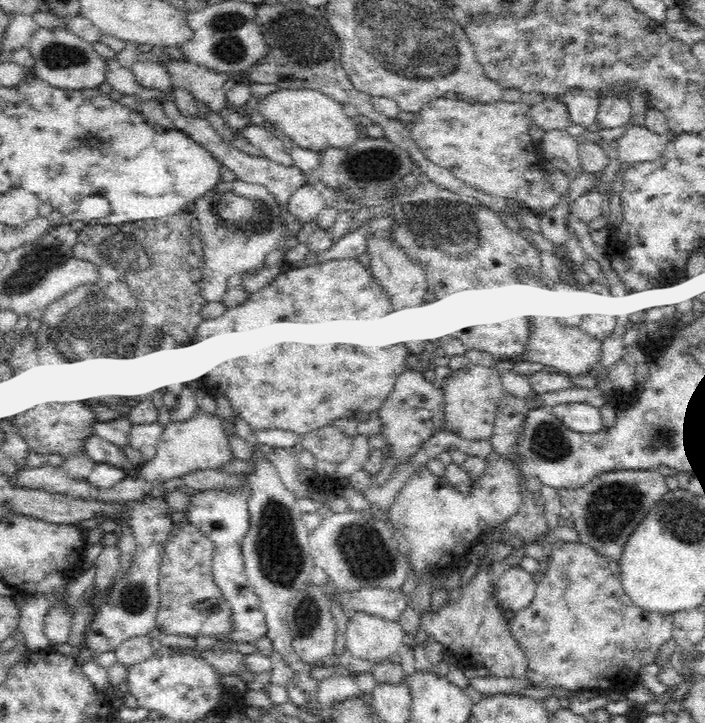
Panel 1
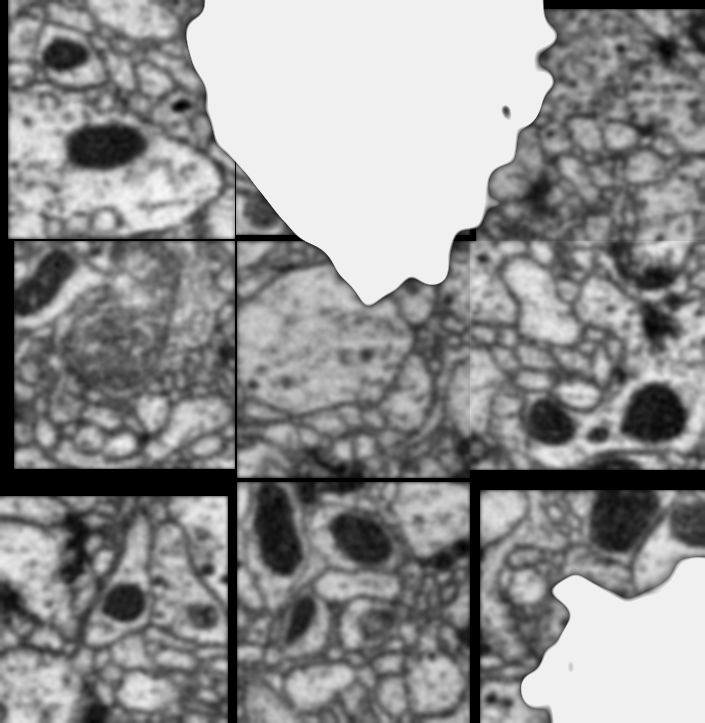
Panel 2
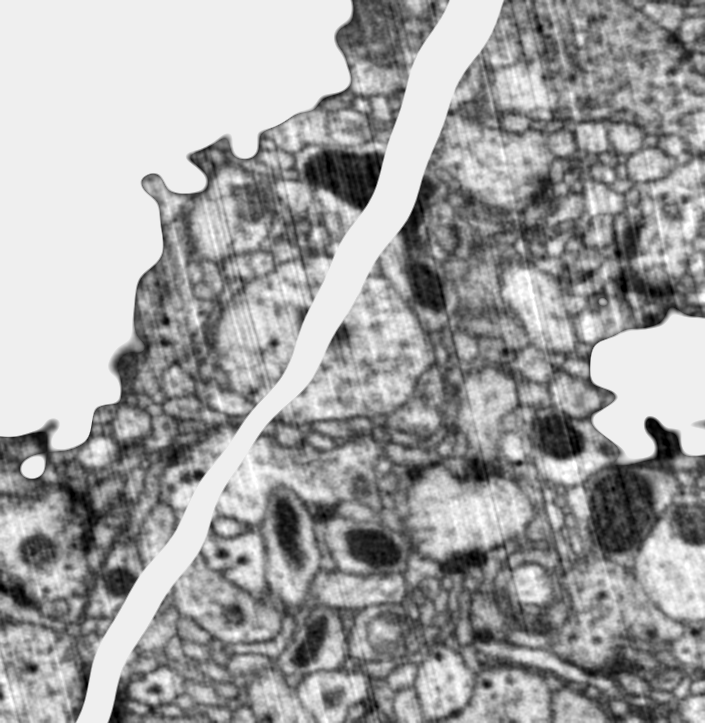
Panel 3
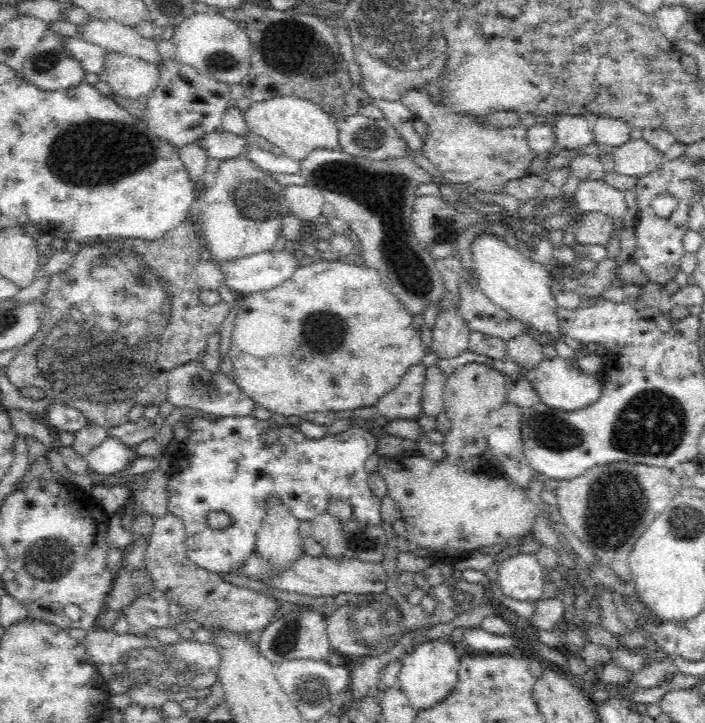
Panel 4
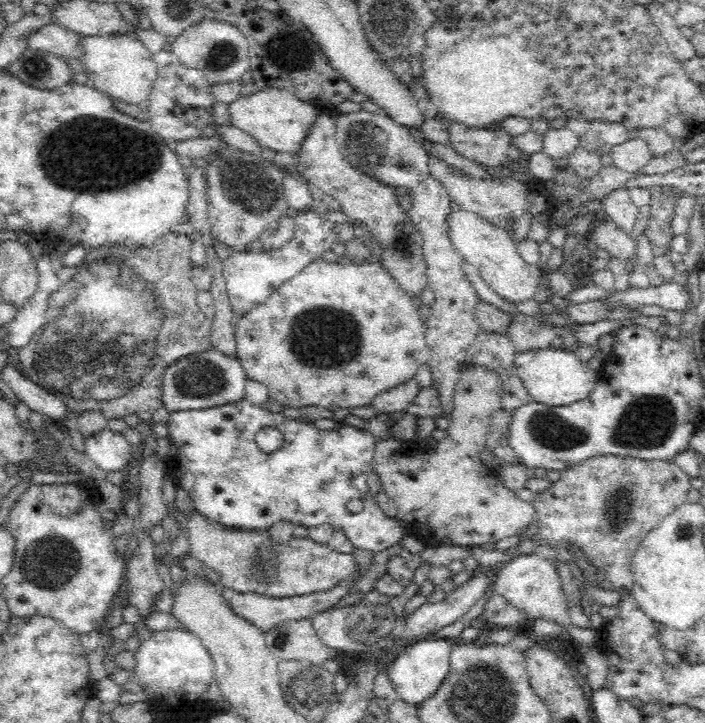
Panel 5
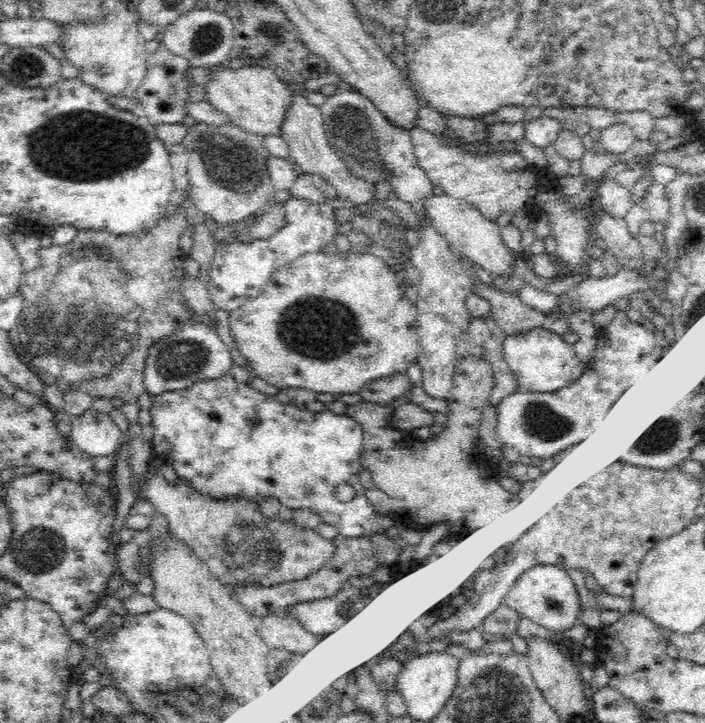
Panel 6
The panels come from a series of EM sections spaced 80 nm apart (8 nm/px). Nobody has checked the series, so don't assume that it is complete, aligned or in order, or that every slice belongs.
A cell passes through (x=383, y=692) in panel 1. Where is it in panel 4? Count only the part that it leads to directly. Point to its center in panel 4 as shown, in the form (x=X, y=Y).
(x=395, y=706)

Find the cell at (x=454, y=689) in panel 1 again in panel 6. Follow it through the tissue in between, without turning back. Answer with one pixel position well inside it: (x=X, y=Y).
(x=426, y=683)

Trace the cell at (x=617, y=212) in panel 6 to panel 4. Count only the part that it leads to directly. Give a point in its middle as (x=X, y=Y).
(x=594, y=196)

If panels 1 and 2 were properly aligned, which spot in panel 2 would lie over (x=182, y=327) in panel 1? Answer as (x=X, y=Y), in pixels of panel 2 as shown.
(x=199, y=326)

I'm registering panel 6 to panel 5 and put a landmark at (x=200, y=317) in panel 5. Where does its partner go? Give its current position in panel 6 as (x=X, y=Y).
(x=188, y=302)

